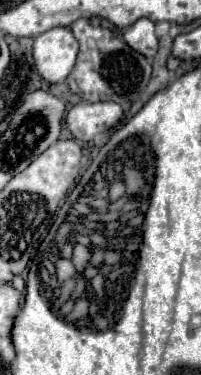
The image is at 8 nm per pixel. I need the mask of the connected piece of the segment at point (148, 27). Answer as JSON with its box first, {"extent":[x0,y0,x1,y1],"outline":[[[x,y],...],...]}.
{"extent":[124,18,158,60],"outline":[[[140,18],[136,20],[132,26],[128,26],[124,30],[124,40],[128,42],[128,46],[132,46],[132,50],[144,54],[148,60],[152,60],[156,56],[158,50],[158,38],[154,34],[154,22]]]}

